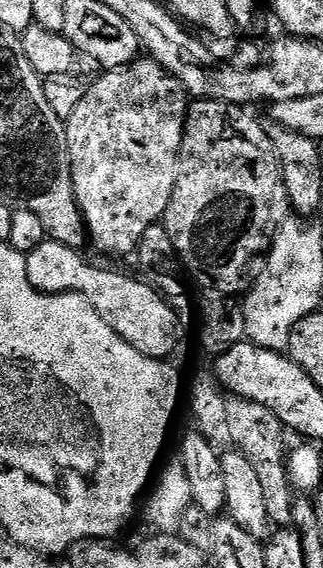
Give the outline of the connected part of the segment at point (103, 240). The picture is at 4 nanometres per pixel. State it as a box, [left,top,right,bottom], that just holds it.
[65,55,189,255]

